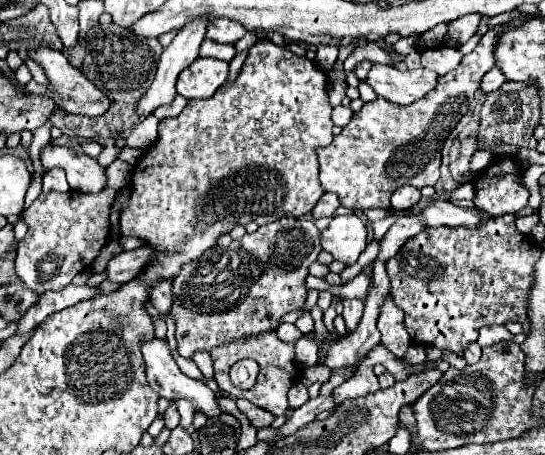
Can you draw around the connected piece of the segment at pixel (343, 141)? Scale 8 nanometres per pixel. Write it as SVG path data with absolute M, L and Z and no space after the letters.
M512 19L504 25L490 27L476 49L462 59L462 65L458 65L454 73L440 77L434 93L428 93L422 101L406 107L394 105L386 99L364 103L364 107L352 115L350 123L328 147L316 149L324 191L336 193L340 205L348 209L390 209L390 197L398 187L412 185L422 189L426 185L434 185L440 177L442 145L458 125L460 117L468 111L484 73L496 65L494 49L500 35L508 29L520 27L524 21L526 19Z

